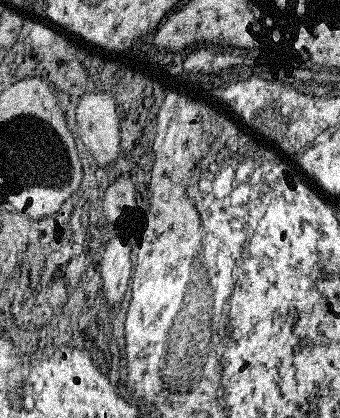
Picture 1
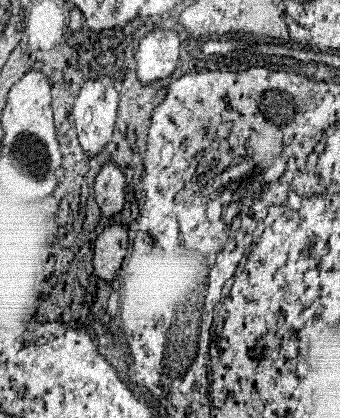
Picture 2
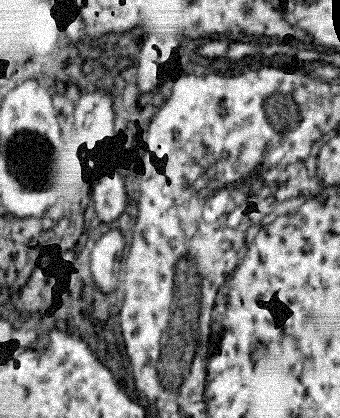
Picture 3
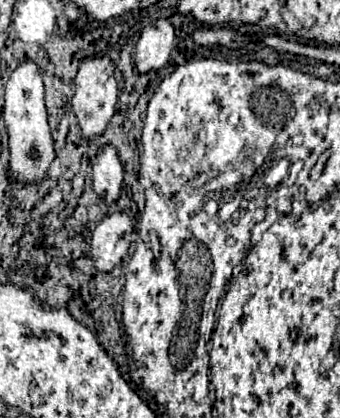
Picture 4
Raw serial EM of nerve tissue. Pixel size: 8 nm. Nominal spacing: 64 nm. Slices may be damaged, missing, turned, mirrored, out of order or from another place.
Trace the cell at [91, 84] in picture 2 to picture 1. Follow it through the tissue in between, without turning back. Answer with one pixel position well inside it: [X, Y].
[98, 126]

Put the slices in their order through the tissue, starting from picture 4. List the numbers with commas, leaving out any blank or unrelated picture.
4, 2, 3, 1

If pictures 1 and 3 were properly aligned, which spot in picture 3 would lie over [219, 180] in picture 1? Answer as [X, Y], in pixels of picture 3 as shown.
[212, 203]

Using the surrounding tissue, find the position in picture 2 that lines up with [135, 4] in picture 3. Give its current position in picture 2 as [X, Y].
[132, 5]

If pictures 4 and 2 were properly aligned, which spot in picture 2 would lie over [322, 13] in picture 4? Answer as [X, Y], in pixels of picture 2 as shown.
[318, 17]

